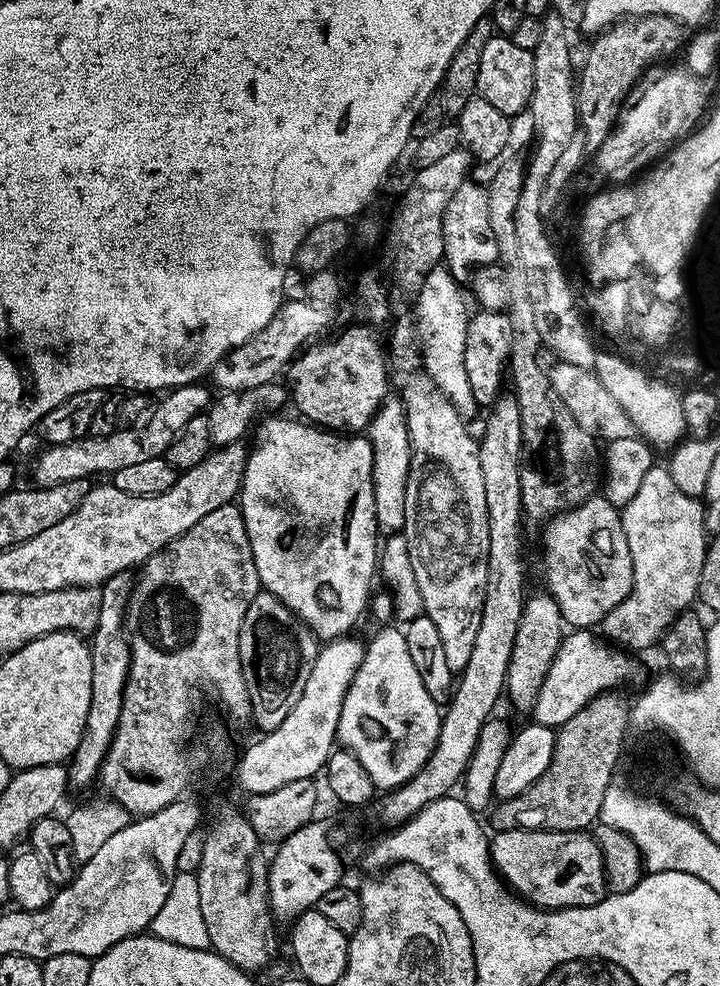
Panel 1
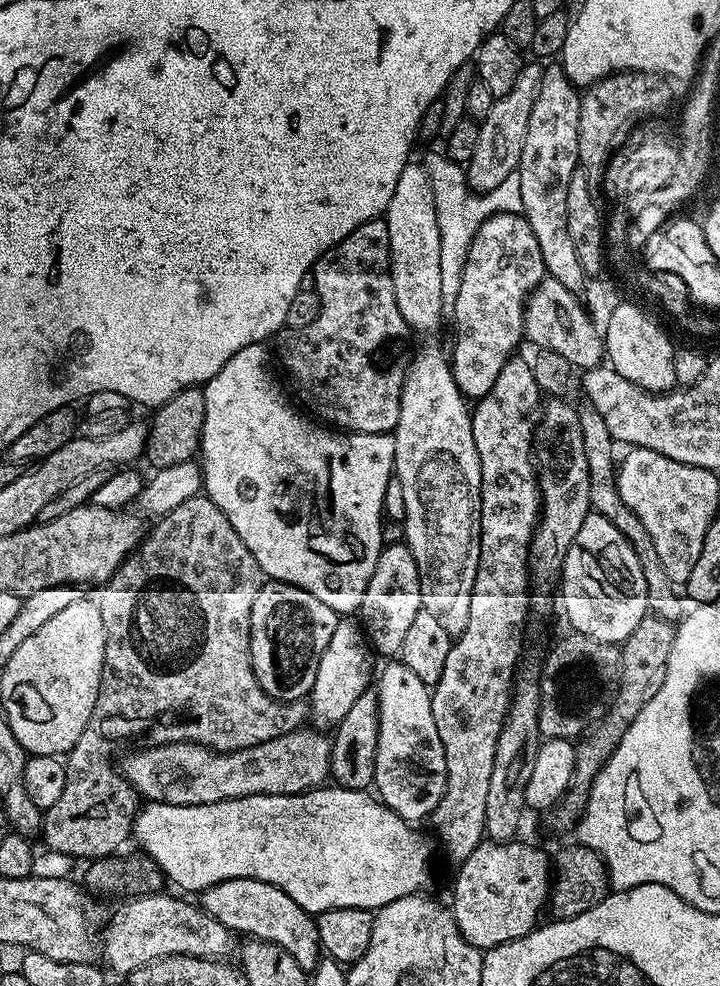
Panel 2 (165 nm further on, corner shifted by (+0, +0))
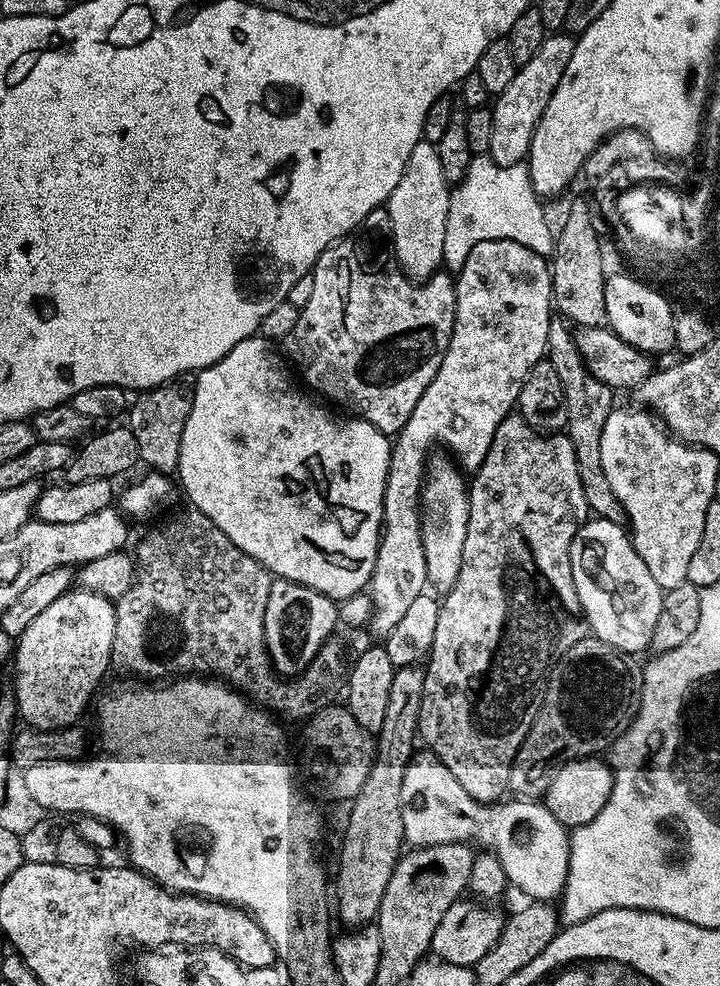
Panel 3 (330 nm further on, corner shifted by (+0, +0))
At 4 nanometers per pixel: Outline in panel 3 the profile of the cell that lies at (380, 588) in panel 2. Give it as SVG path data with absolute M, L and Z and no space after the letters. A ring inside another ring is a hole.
M513 240L478 242L478 246L470 250L470 258L466 258L455 281L456 317L450 346L442 358L442 366L438 366L438 374L434 374L422 398L418 398L414 414L410 414L406 426L402 426L392 445L390 470L384 491L384 523L370 585L372 616L368 630L380 640L385 639L395 626L398 626L399 619L414 603L414 598L425 595L426 592L428 575L420 533L420 489L424 483L430 453L433 451L431 448L435 444L441 444L444 447L441 449L451 453L461 469L480 468L486 458L486 450L490 450L494 430L498 430L500 423L517 407L520 387L522 382L526 382L526 374L530 374L532 367L545 359L548 350L554 305L552 269L545 257L534 254L534 250Z

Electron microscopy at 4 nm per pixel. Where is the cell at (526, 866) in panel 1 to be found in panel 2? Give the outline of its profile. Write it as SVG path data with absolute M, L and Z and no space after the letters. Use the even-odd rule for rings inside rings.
M519 839L509 840L506 844L482 842L458 865L456 881L452 884L452 901L450 907L452 917L458 922L458 930L470 946L487 950L497 948L506 942L514 942L526 934L530 934L537 927L541 919L540 911L545 911L548 904L548 894L554 884L554 868L550 863L550 856L532 844L520 844Z

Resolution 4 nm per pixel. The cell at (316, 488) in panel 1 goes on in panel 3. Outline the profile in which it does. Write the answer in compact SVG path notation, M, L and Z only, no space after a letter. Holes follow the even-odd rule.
M257 334L238 342L238 346L234 346L234 350L230 350L218 363L210 365L209 368L199 369L195 377L194 406L190 410L190 418L186 418L186 430L182 430L178 477L180 476L180 484L184 487L189 502L192 503L189 505L195 511L206 514L206 518L210 518L210 522L214 522L218 530L222 530L222 534L226 534L226 538L234 542L234 546L250 554L263 568L268 569L273 577L310 586L326 594L331 600L339 602L365 591L371 585L384 523L384 491L390 470L393 441L385 433L379 432L370 422L359 418L339 420L338 417L331 416L326 409L319 408L311 400L313 399L311 395L303 396L300 393L301 385L299 383L296 385L288 377L288 372L284 369L285 361L283 359L280 361L272 348L275 347L270 346L269 341Z

